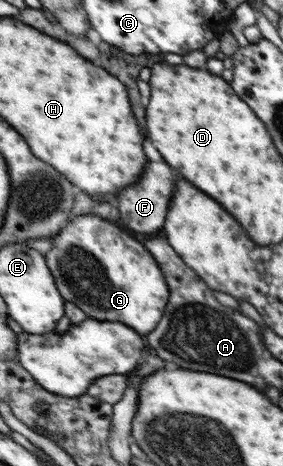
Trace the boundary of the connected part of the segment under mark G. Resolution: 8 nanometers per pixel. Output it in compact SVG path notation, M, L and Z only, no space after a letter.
M80 215L69 225L62 235L52 239L52 253L49 251L45 255L50 259L50 267L54 267L54 275L58 275L62 295L78 303L88 317L98 321L130 323L130 327L142 331L142 335L154 331L164 313L170 291L148 249L96 215Z

